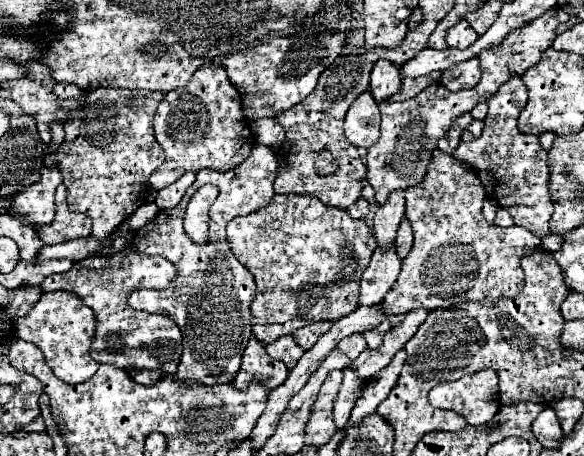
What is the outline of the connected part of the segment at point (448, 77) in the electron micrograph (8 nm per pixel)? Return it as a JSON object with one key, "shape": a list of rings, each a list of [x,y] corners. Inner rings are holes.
{"shape":[[[472,58],[470,62],[462,62],[458,66],[452,66],[442,72],[440,84],[448,90],[464,90],[474,88],[480,82],[480,62],[478,58]]]}

